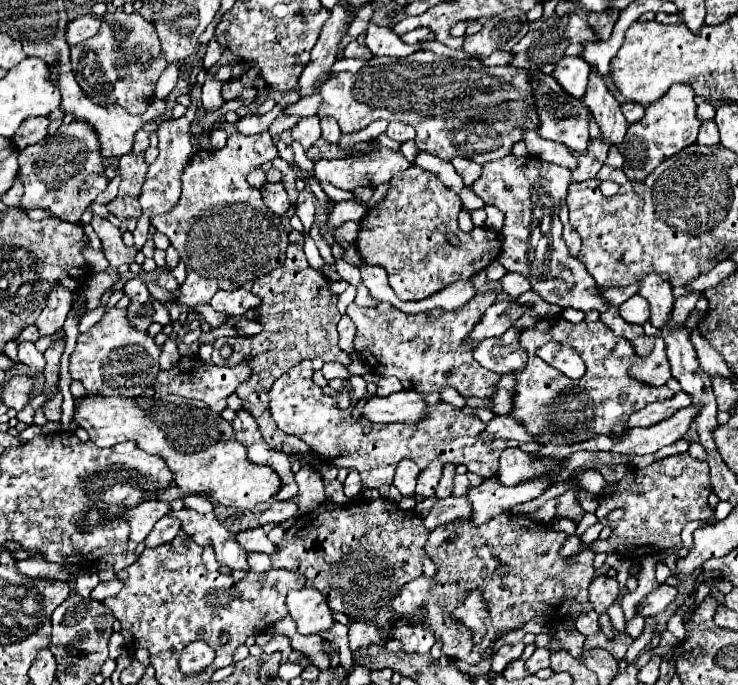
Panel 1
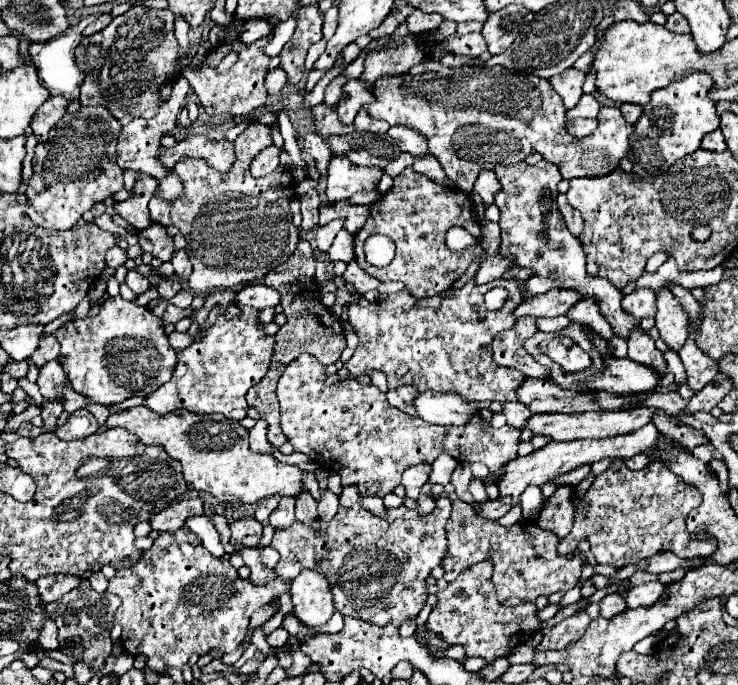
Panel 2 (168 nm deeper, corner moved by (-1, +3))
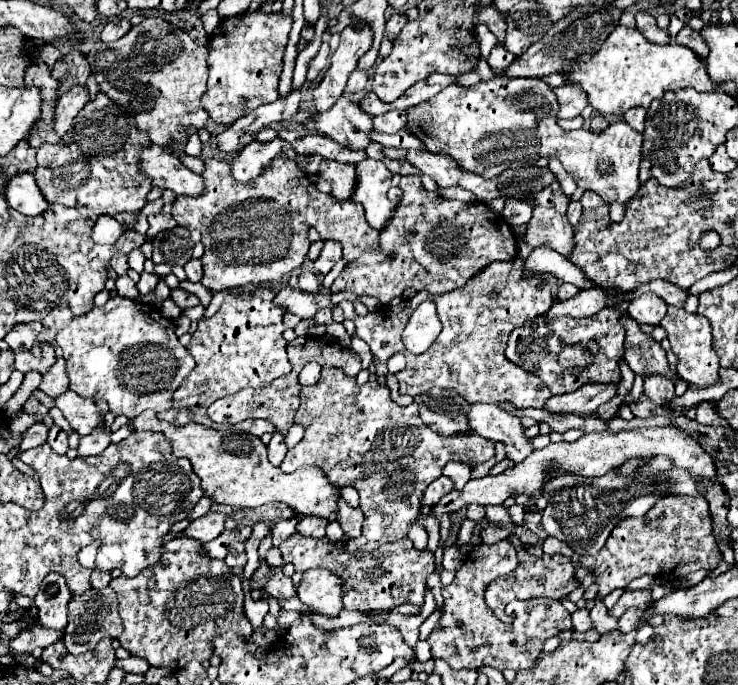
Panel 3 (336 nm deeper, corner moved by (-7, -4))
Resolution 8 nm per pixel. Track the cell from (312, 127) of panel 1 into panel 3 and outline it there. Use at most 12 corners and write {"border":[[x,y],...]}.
{"border":[[322,159],[318,177],[332,185],[330,195],[344,201],[352,195],[352,165]]}

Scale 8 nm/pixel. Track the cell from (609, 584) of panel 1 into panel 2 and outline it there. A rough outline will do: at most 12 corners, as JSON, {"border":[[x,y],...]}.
{"border":[[608,594],[600,602],[600,614],[614,618],[626,610],[620,594]]}

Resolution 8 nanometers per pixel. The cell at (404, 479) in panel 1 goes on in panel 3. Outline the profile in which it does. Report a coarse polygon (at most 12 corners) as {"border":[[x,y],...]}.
{"border":[[442,475],[428,483],[422,505],[436,505],[450,491],[452,481]]}

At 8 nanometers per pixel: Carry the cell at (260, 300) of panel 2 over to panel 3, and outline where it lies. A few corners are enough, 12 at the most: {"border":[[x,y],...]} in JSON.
{"border":[[282,289],[272,301],[302,319],[334,307],[330,295]]}

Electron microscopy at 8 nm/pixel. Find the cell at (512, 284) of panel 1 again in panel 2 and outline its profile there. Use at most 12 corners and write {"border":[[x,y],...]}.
{"border":[[538,278],[526,280],[528,294],[544,294],[552,290],[552,280]]}

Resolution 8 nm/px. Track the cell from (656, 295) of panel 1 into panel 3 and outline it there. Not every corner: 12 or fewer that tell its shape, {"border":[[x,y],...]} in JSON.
{"border":[[668,307],[660,325],[690,385],[718,379],[710,323]]}

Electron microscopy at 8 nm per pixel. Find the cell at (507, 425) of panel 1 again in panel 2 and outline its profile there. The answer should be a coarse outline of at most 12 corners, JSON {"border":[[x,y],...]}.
{"border":[[654,408],[534,414],[528,428],[556,442],[646,426]]}

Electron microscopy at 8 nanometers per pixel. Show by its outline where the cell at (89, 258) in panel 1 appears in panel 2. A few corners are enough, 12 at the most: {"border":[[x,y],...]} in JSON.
{"border":[[118,246],[106,252],[106,266],[118,268],[128,260]]}

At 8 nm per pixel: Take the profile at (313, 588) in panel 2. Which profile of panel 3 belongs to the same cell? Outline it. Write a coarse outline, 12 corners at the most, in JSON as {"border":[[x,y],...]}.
{"border":[[310,569],[298,599],[314,613],[342,611],[340,577]]}

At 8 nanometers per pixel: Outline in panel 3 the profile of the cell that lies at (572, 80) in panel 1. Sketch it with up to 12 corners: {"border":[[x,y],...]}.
{"border":[[576,83],[554,89],[558,117],[572,119],[588,105]]}

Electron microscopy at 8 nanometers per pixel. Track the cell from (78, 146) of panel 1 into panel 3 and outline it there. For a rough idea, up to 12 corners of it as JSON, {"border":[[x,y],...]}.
{"border":[[104,93],[36,153],[48,203],[130,217],[150,143]]}

